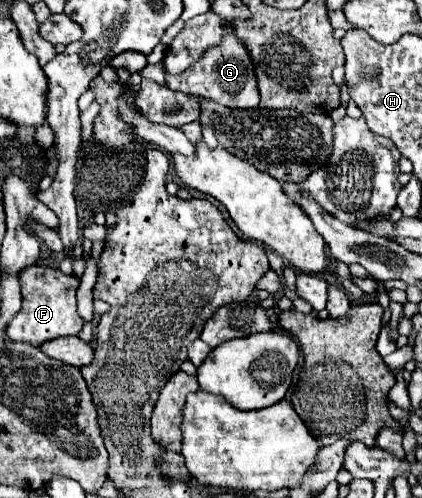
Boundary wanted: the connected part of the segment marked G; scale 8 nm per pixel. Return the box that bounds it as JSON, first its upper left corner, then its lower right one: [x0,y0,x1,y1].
[166,20,260,110]

